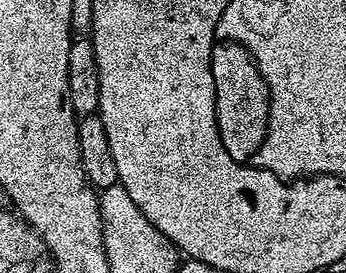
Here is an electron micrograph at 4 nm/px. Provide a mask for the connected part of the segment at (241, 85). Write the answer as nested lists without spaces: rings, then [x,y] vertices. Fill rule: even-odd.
[[[234,41],[214,44],[211,55],[211,75],[215,79],[215,119],[219,139],[227,147],[227,155],[242,163],[259,151],[267,135],[269,122],[269,88],[257,69],[253,56]]]

